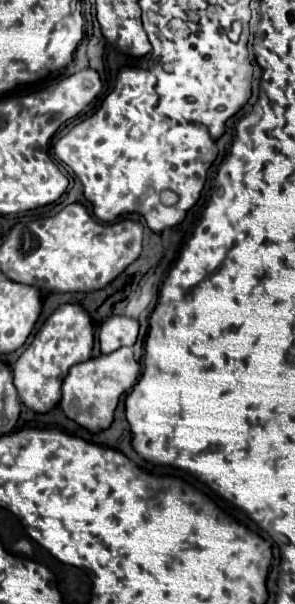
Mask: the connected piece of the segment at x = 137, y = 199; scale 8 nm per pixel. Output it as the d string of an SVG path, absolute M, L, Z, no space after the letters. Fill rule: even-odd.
M121 68L113 92L93 116L73 126L55 142L55 154L77 174L83 184L83 194L93 204L99 220L113 222L113 218L125 212L139 212L153 232L161 232L179 224L199 200L207 170L217 158L217 146L205 124L177 124L159 114L153 88L155 76L151 70ZM165 188L179 194L175 206L161 204L159 192Z

